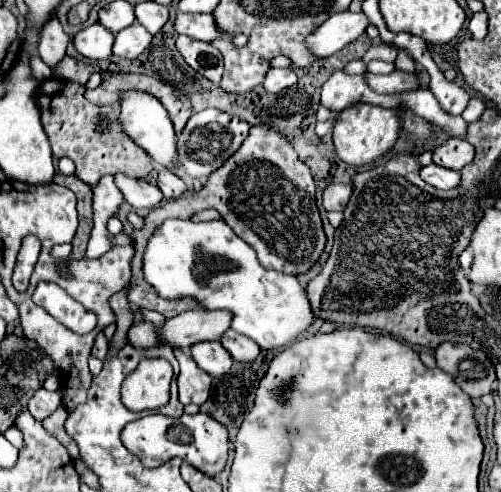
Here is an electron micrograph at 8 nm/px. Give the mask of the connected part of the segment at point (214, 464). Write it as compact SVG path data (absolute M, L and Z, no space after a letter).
M203 412L193 416L183 414L181 418L169 418L163 414L145 416L141 420L129 422L123 428L121 440L147 468L157 468L169 462L171 458L181 458L209 476L221 474L221 470L225 468L227 450L229 450L227 428Z

